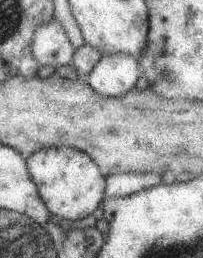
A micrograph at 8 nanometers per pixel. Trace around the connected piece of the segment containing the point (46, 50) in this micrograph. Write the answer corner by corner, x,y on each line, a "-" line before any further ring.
55,17
35,31
33,50
43,66
51,65
55,70
71,65
76,53
63,24

